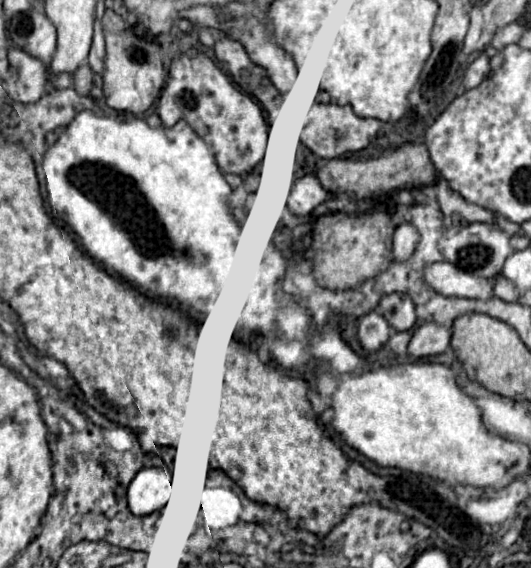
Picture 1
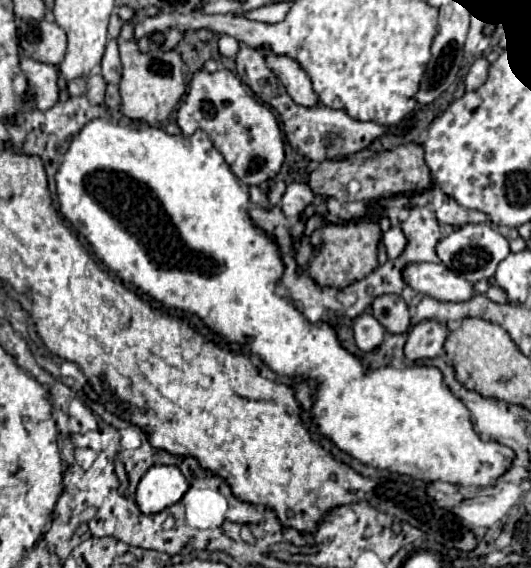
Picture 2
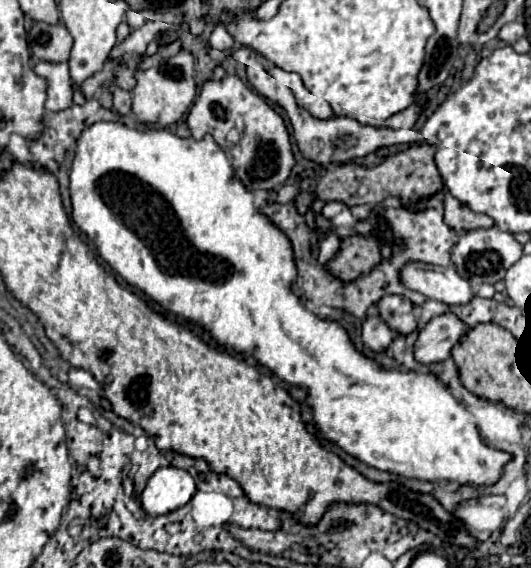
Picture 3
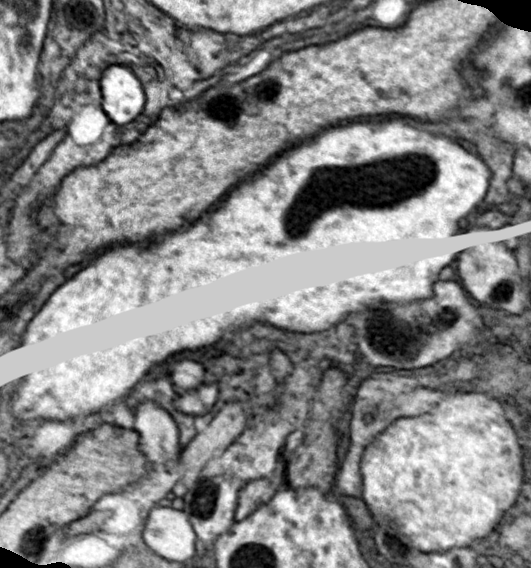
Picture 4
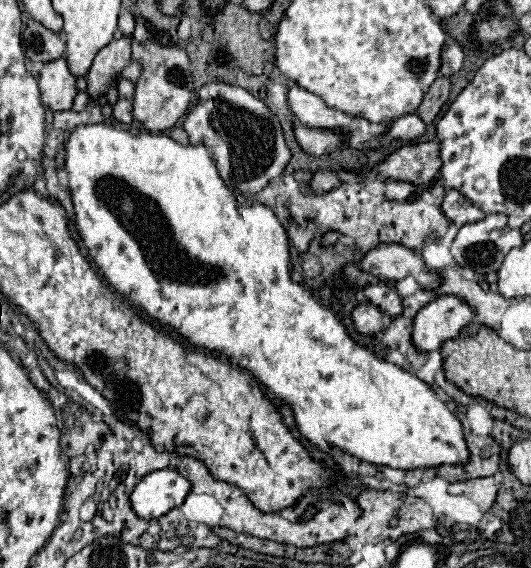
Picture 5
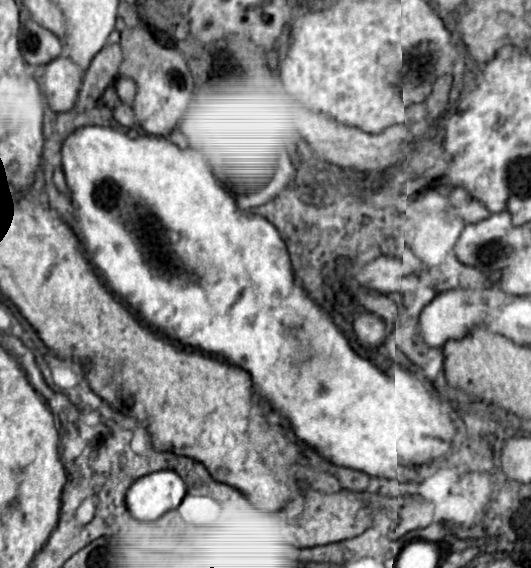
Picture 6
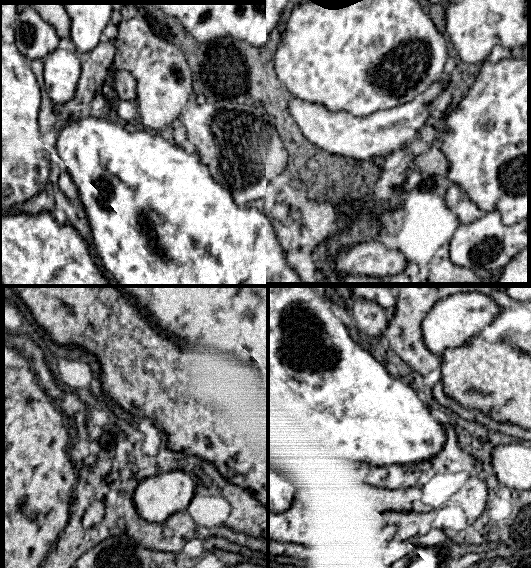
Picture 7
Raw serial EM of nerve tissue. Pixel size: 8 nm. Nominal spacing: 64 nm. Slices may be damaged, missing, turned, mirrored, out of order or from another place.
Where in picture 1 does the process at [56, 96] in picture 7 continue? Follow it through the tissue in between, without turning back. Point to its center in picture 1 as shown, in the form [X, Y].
[27, 84]

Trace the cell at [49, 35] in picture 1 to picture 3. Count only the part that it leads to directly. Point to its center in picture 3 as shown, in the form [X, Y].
[52, 43]

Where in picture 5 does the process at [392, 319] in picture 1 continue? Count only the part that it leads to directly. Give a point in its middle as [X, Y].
[383, 296]

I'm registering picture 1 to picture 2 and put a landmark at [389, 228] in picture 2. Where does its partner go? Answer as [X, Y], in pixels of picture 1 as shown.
[397, 226]

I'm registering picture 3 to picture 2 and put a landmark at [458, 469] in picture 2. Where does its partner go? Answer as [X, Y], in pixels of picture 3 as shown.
[466, 472]

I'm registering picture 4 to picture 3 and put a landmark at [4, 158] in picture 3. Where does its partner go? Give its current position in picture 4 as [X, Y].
[492, 85]

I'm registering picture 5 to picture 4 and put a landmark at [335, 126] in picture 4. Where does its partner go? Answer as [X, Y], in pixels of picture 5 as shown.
[108, 280]

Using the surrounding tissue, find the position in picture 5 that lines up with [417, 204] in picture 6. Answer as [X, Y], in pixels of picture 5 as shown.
[415, 206]

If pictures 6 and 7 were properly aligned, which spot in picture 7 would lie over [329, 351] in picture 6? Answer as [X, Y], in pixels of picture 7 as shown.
[329, 342]

